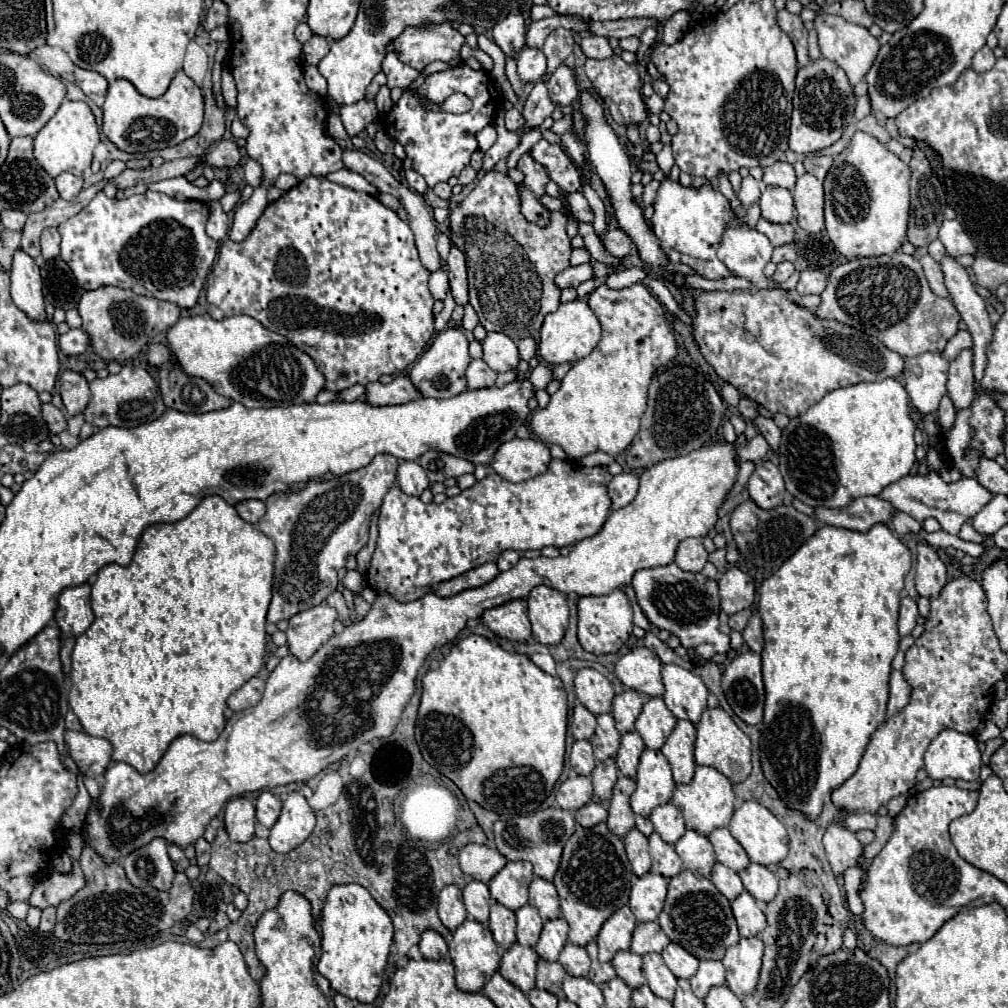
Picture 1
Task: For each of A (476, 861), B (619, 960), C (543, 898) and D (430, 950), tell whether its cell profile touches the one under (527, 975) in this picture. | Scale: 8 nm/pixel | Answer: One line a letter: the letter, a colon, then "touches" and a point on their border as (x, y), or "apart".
A: apart
B: apart
C: apart
D: apart

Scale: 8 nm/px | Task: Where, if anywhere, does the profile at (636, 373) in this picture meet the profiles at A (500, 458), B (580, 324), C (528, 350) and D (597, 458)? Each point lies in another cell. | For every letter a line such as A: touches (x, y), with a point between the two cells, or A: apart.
A: touches (540, 440)
B: touches (600, 335)
C: apart
D: touches (595, 452)

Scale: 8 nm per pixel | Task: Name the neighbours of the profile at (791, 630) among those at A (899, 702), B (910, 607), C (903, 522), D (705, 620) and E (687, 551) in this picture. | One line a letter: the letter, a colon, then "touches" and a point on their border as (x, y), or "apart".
A: touches (888, 694)
B: touches (897, 617)
C: touches (893, 530)
D: apart
E: apart

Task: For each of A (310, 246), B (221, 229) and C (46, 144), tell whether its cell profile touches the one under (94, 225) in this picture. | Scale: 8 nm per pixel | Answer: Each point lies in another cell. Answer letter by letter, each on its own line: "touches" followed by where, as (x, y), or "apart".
A: touches (213, 262)
B: touches (205, 226)
C: apart

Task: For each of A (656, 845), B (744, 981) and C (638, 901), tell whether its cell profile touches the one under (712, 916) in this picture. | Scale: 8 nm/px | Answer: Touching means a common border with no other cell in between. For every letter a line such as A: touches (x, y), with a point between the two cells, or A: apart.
A: touches (675, 874)
B: touches (728, 947)
C: touches (664, 901)

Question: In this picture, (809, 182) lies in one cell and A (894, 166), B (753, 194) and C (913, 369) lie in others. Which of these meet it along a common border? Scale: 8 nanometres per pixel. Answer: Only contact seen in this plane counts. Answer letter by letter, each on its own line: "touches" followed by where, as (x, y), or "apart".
A: touches (823, 206)
B: apart
C: apart

